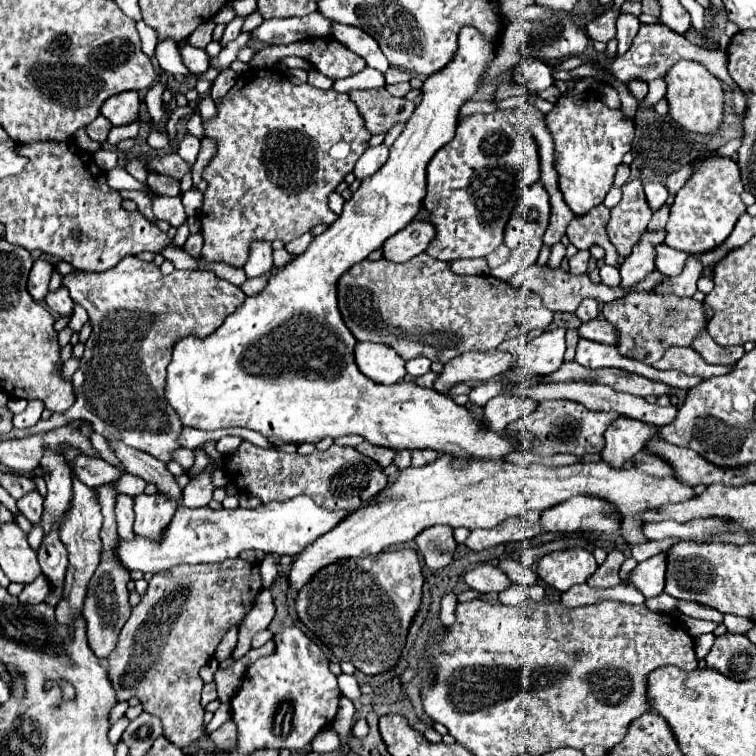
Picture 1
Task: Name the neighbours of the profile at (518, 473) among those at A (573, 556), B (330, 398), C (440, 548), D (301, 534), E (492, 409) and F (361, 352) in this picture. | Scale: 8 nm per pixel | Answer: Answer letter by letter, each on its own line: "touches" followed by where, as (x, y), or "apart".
A: apart
B: touches (469, 461)
C: touches (435, 525)
D: touches (324, 533)
E: apart
F: apart

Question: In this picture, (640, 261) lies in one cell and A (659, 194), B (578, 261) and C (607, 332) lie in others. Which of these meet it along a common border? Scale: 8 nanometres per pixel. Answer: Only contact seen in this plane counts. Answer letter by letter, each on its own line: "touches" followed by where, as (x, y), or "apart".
A: apart
B: apart
C: apart

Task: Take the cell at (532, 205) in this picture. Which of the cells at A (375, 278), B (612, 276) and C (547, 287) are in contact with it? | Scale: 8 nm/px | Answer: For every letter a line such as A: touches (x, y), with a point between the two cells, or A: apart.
A: touches (497, 278)
B: apart
C: touches (520, 271)

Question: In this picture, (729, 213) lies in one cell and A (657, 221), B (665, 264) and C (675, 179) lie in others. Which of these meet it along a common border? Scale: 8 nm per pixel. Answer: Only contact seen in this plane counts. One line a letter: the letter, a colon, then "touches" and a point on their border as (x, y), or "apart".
A: touches (669, 211)
B: touches (675, 249)
C: touches (689, 177)

